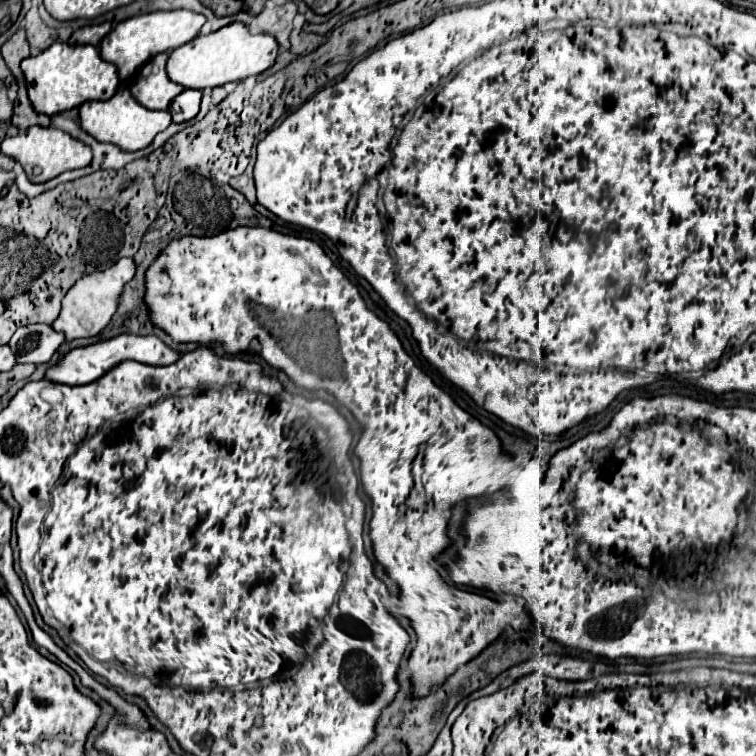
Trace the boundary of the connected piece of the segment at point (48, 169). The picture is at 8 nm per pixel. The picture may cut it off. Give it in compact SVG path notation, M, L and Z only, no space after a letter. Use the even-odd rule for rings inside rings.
M31 126L27 130L21 130L15 138L5 138L1 142L1 152L11 156L15 162L19 162L33 182L47 182L67 170L83 168L91 160L91 148L87 144L81 144L79 140L73 140L67 132L55 130L55 128L43 128L43 126Z

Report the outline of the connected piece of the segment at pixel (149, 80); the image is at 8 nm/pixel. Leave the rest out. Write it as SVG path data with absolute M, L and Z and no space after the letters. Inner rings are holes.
M161 52L153 60L149 60L141 70L129 92L133 92L135 100L151 110L167 110L169 102L181 94L185 88L171 82L165 70L169 54Z

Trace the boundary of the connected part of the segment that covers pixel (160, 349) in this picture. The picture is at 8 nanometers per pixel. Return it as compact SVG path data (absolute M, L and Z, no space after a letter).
M121 334L121 336L115 336L111 340L101 340L97 344L85 346L85 348L73 348L55 366L47 368L45 380L69 384L69 386L81 386L81 384L95 382L97 378L101 378L103 374L107 374L111 368L115 368L117 364L121 364L125 360L137 360L137 362L149 364L149 366L167 366L167 364L173 364L179 356L181 354L177 354L169 346L165 346L157 336Z

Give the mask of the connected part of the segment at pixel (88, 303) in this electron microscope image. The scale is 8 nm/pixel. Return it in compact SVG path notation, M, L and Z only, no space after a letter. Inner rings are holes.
M121 258L121 260L117 260L117 264L109 266L103 272L93 272L93 274L87 274L87 276L79 278L69 288L69 292L65 294L61 314L51 324L53 330L65 334L65 340L89 338L89 336L99 334L109 324L113 312L117 310L117 300L123 292L123 286L133 278L133 272L135 272L133 260L131 258Z

